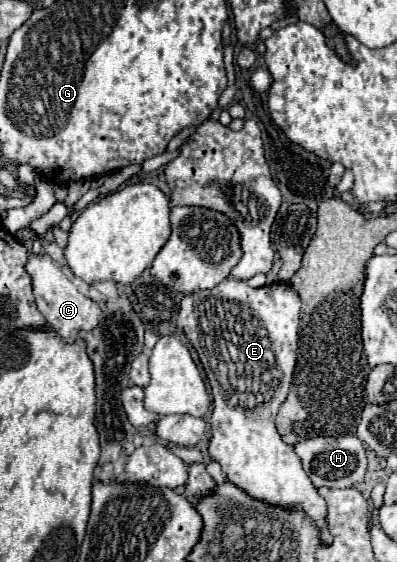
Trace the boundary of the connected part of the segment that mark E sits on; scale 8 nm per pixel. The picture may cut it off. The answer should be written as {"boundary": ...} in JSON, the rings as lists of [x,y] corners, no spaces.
{"boundary":[[[229,277],[213,289],[185,295],[179,305],[177,327],[183,329],[197,349],[211,383],[211,459],[217,461],[227,479],[249,497],[287,511],[301,507],[319,529],[319,541],[329,545],[333,537],[325,527],[325,501],[303,471],[301,459],[293,447],[283,443],[275,427],[275,415],[293,379],[299,341],[299,309],[301,297],[287,283],[253,289],[245,281]]]}

